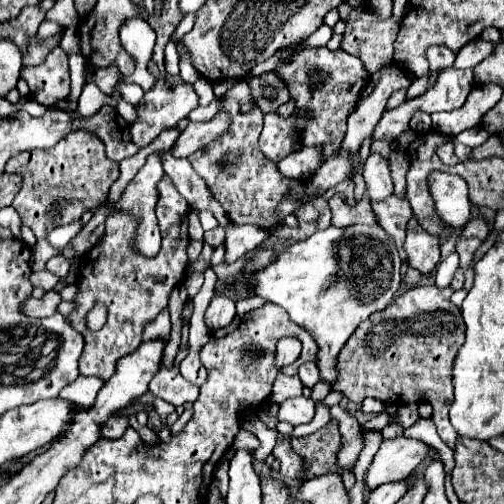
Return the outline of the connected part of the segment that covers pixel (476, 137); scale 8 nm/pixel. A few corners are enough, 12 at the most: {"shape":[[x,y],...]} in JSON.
{"shape":[[475,127],[459,133],[455,138],[473,148],[485,143],[490,135]]}

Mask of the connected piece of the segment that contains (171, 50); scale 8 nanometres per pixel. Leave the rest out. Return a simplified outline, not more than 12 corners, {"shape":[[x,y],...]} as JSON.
{"shape":[[171,41],[165,49],[165,69],[179,75],[179,53]]}

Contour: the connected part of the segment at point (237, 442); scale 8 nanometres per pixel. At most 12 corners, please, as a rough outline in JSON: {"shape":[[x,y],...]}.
{"shape":[[240,429],[234,438],[235,447],[254,453],[259,445],[253,434]]}

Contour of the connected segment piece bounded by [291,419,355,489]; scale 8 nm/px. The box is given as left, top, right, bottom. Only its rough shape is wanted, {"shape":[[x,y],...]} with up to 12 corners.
{"shape":[[335,419],[313,435],[291,439],[303,457],[301,481],[339,473],[345,489],[355,477],[337,465],[341,433]]}

